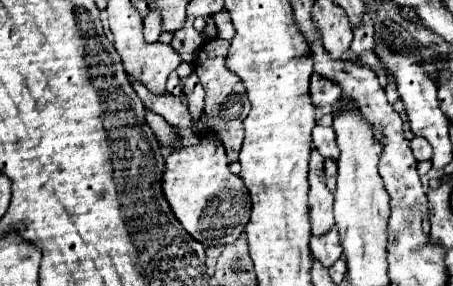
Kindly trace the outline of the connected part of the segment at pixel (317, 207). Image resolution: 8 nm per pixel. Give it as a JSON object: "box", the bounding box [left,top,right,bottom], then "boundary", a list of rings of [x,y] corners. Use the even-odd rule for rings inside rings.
{"box":[308,149,334,235],"boundary":[[[312,149],[310,155],[310,171],[308,171],[310,191],[308,191],[308,215],[314,235],[322,235],[324,231],[330,231],[334,225],[334,213],[332,203],[334,195],[328,191],[324,181],[324,157],[318,153],[318,149]]]}

